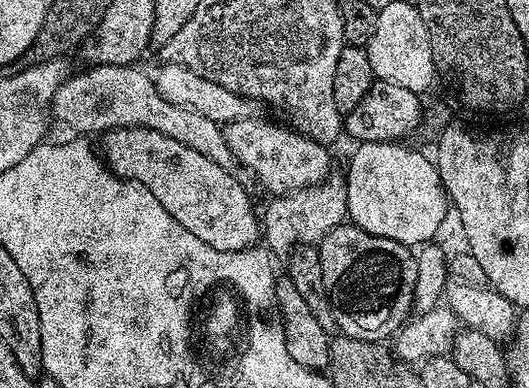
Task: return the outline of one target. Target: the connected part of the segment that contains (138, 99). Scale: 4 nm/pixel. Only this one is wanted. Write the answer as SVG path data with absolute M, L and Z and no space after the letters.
M94 65L86 68L86 73L74 72L55 91L51 113L57 117L69 129L74 129L74 134L89 135L85 133L97 133L104 135L111 129L126 129L127 127L147 127L151 131L159 131L159 135L167 135L167 139L176 139L177 142L191 147L191 151L199 151L199 155L207 155L207 159L215 159L219 167L227 170L234 168L235 162L231 155L231 147L227 147L222 126L216 121L207 119L207 115L199 115L199 111L191 111L187 107L179 107L163 97L157 89L157 82L152 76L149 77L143 70L133 65Z

